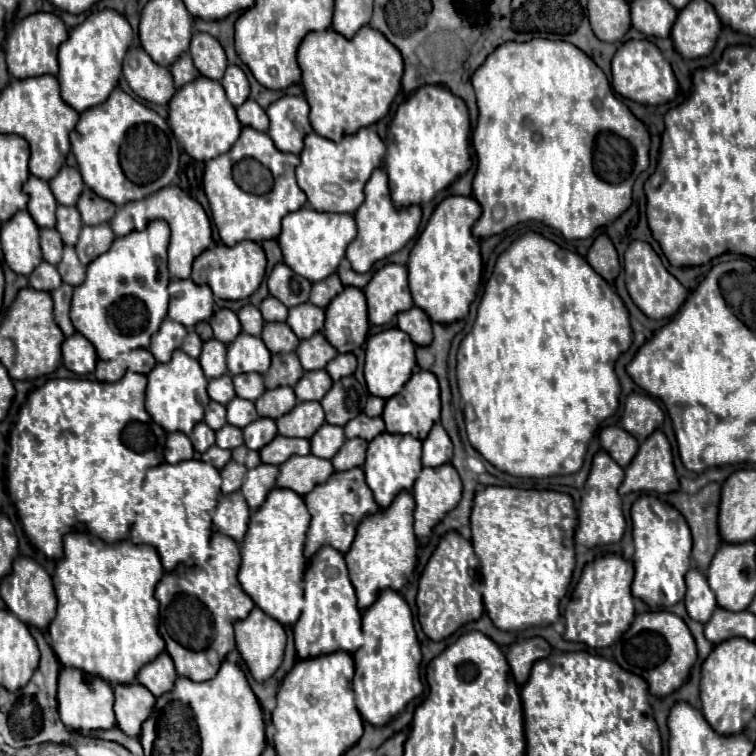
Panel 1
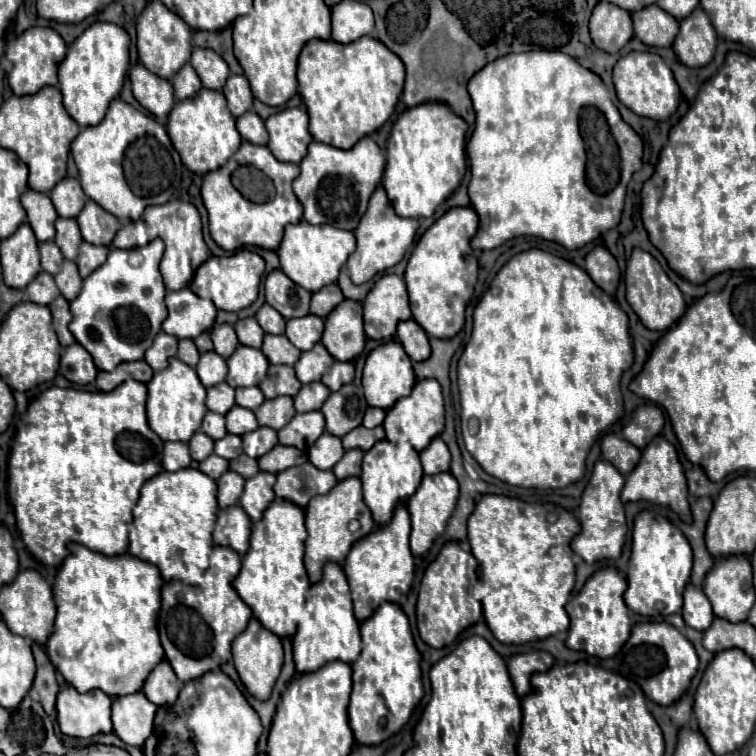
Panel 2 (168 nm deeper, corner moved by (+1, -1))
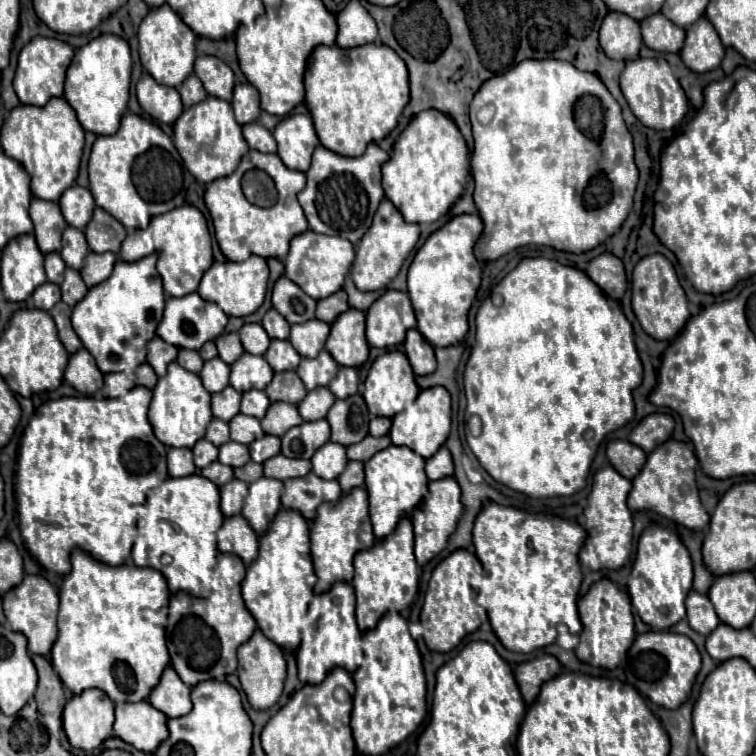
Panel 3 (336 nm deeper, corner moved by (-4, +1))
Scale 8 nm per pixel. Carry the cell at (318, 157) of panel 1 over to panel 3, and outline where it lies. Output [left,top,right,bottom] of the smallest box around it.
[298,143,388,245]

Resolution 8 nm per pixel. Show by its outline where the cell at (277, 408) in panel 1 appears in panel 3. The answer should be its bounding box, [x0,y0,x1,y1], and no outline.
[262,401,302,437]

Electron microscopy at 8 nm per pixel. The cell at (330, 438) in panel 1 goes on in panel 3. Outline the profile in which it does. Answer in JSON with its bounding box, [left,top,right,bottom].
[312,441,348,479]

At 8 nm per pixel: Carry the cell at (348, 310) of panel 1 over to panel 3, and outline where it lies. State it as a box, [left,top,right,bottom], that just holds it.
[326,309,370,367]

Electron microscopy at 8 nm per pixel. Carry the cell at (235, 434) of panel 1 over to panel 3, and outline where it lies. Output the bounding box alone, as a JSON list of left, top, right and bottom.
[218,441,250,467]

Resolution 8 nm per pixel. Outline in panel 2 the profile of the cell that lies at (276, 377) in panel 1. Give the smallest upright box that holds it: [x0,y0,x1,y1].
[259,365,301,399]

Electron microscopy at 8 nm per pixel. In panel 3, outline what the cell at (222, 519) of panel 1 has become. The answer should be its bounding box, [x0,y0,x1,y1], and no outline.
[218,515,258,565]

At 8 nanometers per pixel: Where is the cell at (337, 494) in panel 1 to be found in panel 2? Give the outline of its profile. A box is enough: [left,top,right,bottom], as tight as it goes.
[305,477,375,583]

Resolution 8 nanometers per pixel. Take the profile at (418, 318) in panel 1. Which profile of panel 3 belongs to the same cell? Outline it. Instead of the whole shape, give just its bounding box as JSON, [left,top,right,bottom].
[404,329,436,375]

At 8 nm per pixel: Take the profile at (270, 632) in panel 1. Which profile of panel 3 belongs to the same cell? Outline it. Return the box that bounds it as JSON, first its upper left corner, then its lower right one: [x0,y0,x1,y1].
[238,629,286,709]

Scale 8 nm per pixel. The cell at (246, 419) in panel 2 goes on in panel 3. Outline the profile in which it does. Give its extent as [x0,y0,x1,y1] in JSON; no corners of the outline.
[228,413,264,445]

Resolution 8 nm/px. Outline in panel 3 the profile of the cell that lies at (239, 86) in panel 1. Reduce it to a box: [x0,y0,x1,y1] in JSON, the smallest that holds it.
[232,83,260,125]

